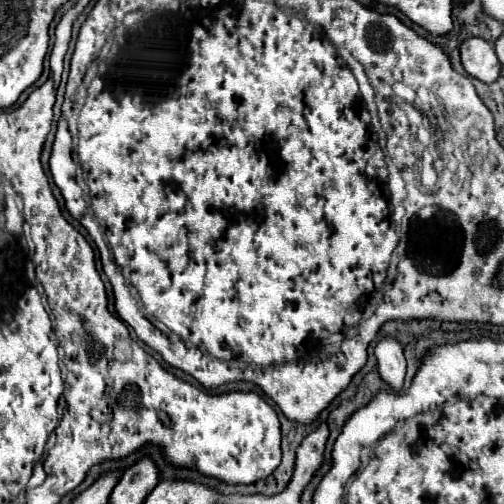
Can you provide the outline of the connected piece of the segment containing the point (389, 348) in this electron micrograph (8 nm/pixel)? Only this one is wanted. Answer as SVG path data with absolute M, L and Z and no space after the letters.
M384 338L378 342L374 354L378 358L380 378L392 390L400 390L406 376L406 358L402 354L402 346L394 338Z

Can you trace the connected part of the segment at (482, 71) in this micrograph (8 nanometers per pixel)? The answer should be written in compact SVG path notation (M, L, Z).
M468 38L460 46L460 60L468 76L480 82L494 82L500 76L500 62L496 60L494 46L484 38Z

